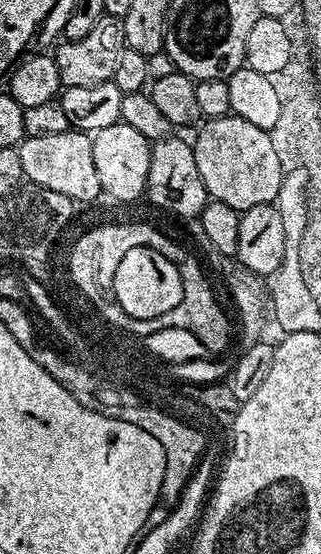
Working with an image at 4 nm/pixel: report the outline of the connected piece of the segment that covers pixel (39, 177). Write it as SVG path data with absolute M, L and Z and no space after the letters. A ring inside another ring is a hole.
M69 129L62 133L30 135L20 142L18 150L22 157L24 178L31 186L54 189L54 193L62 193L77 204L101 198L98 169L94 169L91 134Z

